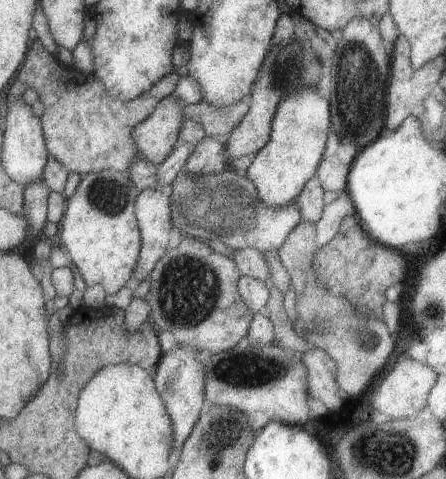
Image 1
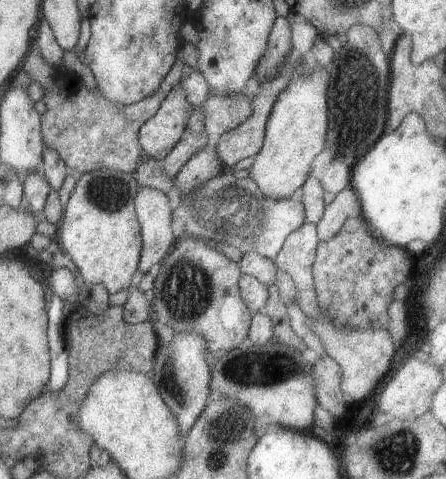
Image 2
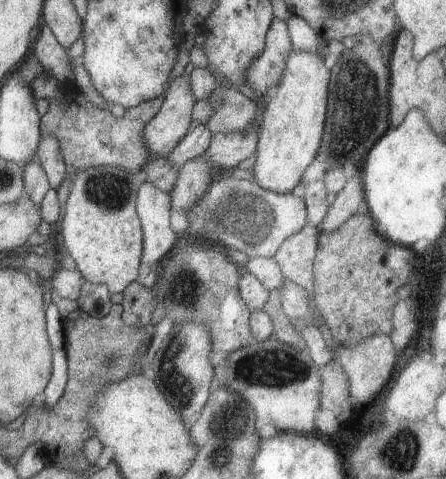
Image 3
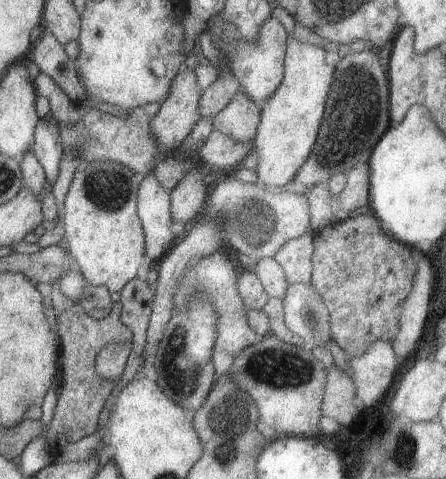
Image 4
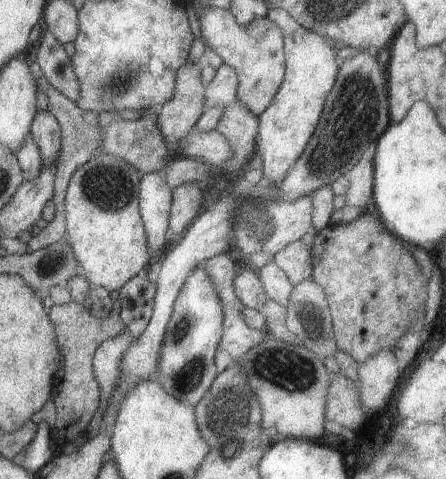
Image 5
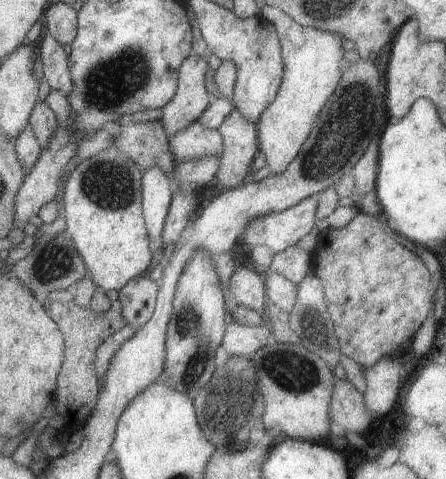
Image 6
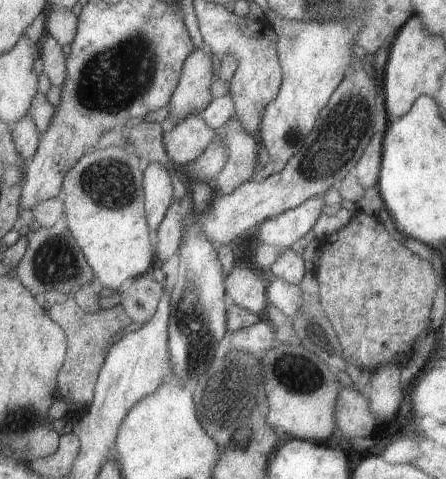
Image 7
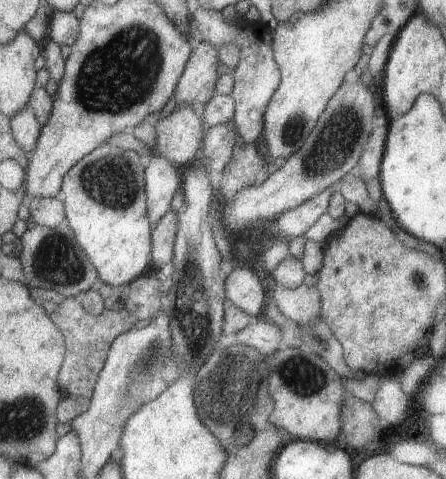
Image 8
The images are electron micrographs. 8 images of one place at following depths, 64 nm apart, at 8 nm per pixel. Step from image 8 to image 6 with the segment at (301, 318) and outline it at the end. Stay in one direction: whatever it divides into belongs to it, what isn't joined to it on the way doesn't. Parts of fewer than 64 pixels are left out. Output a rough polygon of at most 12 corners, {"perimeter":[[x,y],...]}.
{"perimeter":[[275,268],[263,274],[267,302],[291,312],[297,286]]}

